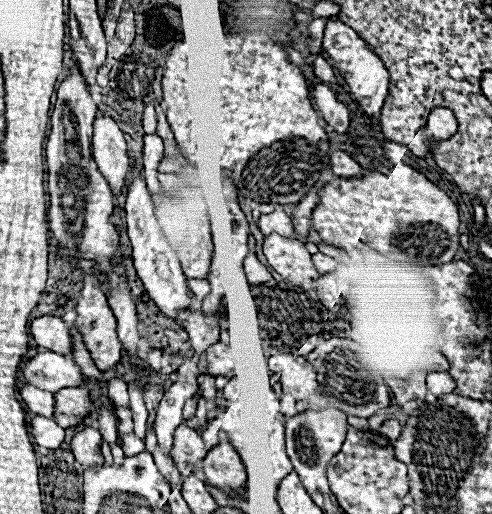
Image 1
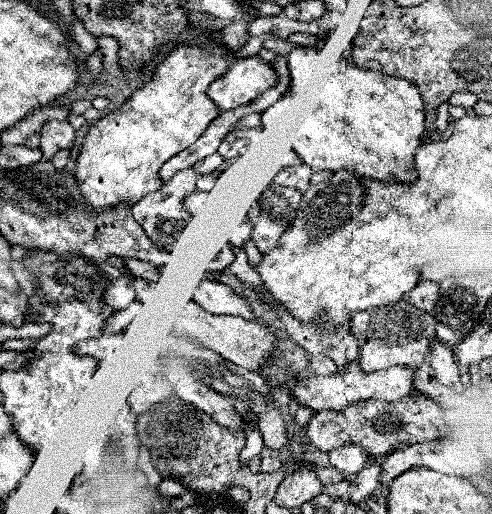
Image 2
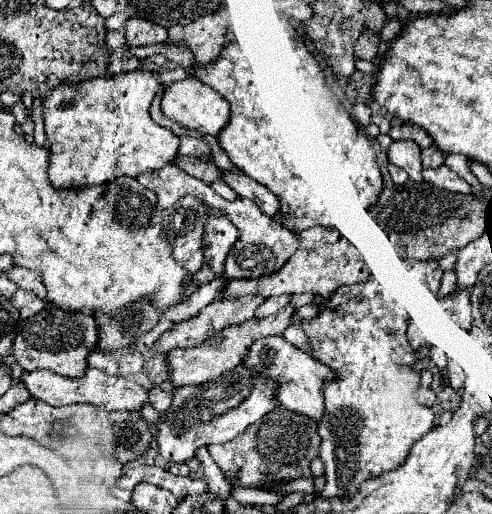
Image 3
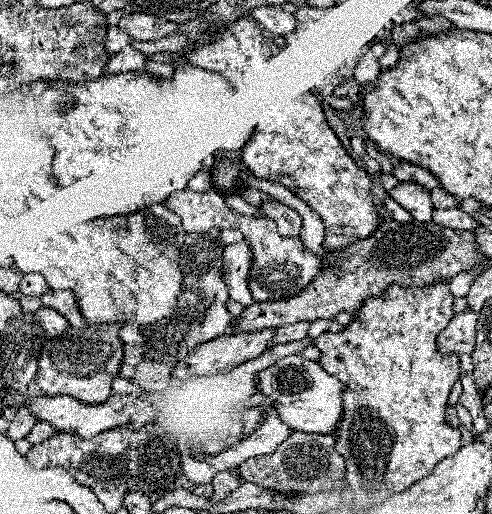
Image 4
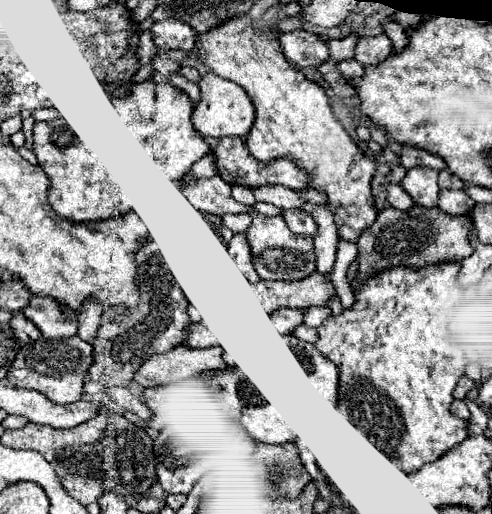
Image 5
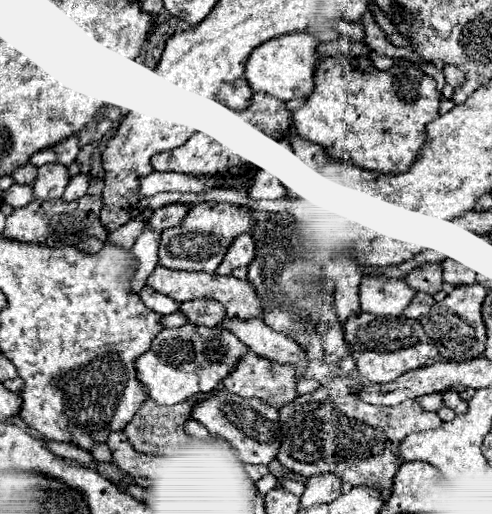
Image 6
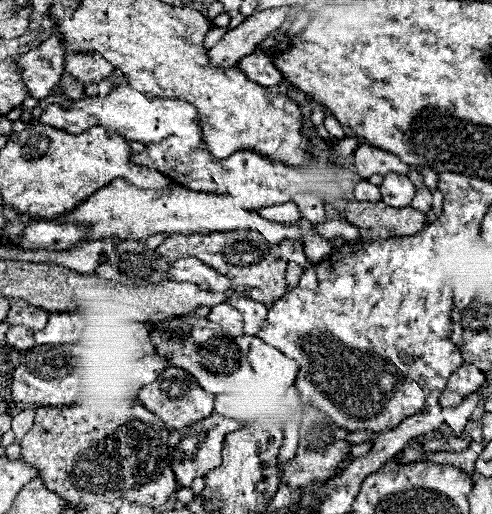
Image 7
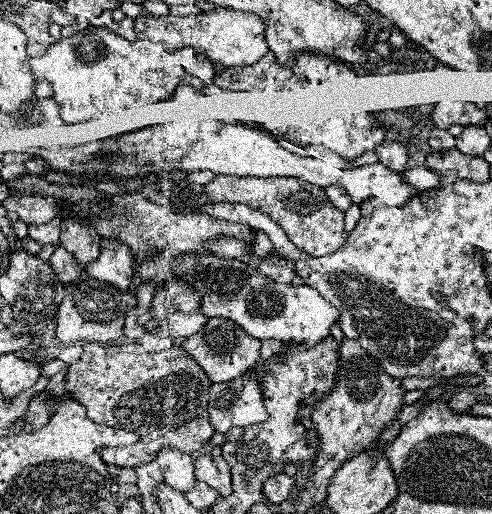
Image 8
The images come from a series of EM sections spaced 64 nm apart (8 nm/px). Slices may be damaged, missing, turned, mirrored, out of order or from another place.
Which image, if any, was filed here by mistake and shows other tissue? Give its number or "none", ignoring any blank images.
1

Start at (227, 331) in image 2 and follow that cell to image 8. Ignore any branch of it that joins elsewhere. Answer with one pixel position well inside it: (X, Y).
(221, 348)

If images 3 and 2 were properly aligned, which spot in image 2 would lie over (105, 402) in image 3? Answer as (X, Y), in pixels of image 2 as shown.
(347, 395)

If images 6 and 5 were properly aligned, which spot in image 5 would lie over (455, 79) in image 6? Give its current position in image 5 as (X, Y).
(12, 127)

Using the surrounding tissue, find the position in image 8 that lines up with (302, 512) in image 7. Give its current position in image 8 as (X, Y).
(341, 465)

